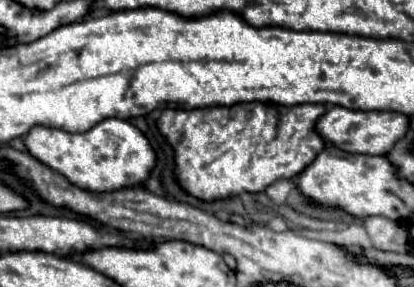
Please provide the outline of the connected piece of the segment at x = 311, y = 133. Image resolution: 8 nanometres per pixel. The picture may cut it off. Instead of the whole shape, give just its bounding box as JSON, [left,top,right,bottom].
[158,102,326,200]

